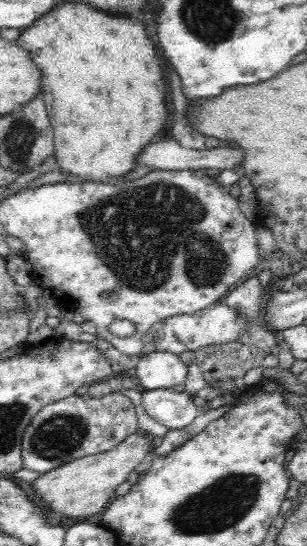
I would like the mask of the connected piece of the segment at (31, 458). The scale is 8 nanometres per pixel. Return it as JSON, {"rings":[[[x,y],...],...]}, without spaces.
{"rings":[[[118,391],[101,398],[92,398],[88,393],[83,396],[74,394],[55,403],[44,405],[44,408],[36,414],[26,427],[22,442],[24,468],[40,472],[43,475],[55,468],[60,468],[63,464],[68,464],[74,459],[107,452],[121,444],[128,436],[138,433],[138,423],[139,417],[135,411],[135,401]]]}

